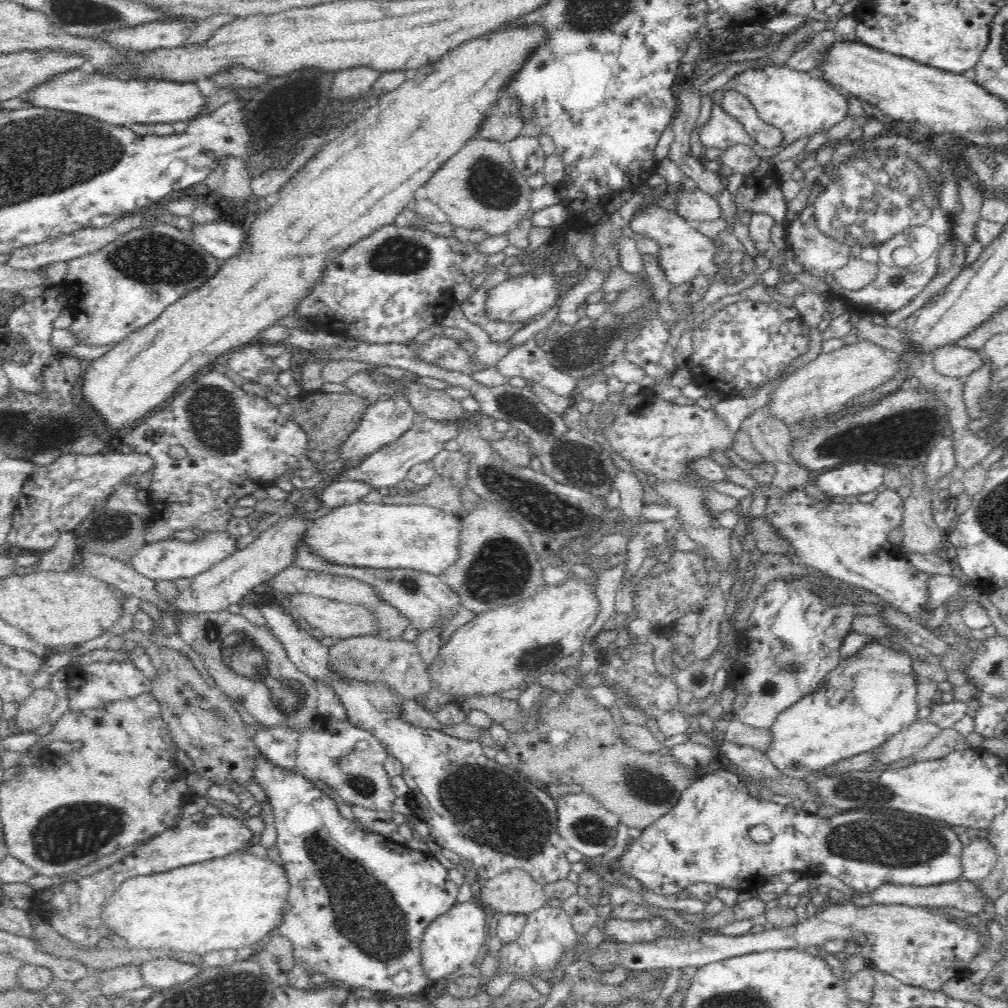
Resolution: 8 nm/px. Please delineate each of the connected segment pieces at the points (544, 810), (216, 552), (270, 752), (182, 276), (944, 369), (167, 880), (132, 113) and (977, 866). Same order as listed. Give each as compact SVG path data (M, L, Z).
M278 600L260 602L256 606L266 619L266 625L272 634L284 645L290 660L314 680L320 680L334 689L346 709L349 721L354 726L374 734L387 754L400 760L403 766L401 776L409 787L406 797L411 816L415 815L427 824L429 834L441 848L452 850L464 862L473 865L479 872L480 882L512 869L524 869L541 886L568 878L571 863L566 859L565 843L557 831L557 803L544 786L525 777L512 765L502 765L494 759L488 759L482 753L482 746L476 739L465 741L444 734L441 730L420 728L402 720L399 716L400 703L405 698L398 696L397 690L392 689L392 686L362 681L346 683L336 679L328 668L327 646L312 637L306 625L285 609Z
M206 531L198 536L194 542L181 542L175 539L167 539L154 543L147 543L134 554L130 565L142 576L154 581L173 581L178 578L194 578L202 574L216 562L228 558L230 554L237 552L237 539L226 531Z
M289 726L263 727L253 736L253 741L273 766L293 770L297 761L300 733L300 730L292 730Z
M149 223L142 228L130 230L128 234L106 244L100 250L68 260L68 274L59 286L66 292L68 309L73 314L70 331L76 334L82 344L88 346L116 345L128 334L157 320L168 306L190 290L202 288L220 270L216 259L198 245L187 231L167 223Z
M964 346L940 347L932 353L936 372L944 376L958 377L962 380L980 368L983 363L982 355Z
M248 850L236 851L222 858L181 866L161 874L130 878L110 897L102 914L102 921L110 932L126 940L126 950L134 953L139 948L174 948L204 954L209 967L230 966L237 960L238 950L259 943L264 934L276 933L282 922L290 884L286 871L275 853L265 857Z
M86 67L53 76L49 81L27 90L22 97L38 108L83 114L128 128L132 124L172 124L178 120L189 122L206 104L206 96L200 93L195 82L180 83L162 78L119 79L98 74Z
M988 838L970 840L963 846L961 878L974 882L978 887L992 873L997 862L998 851Z

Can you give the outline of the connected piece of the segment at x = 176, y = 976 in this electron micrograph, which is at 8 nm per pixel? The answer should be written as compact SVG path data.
M154 958L140 965L140 973L146 986L154 991L182 984L202 972L202 965L192 965L186 962L166 958Z

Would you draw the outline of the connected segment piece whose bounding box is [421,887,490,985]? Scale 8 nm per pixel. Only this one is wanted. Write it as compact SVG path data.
M475 887L474 897L470 898L468 902L456 903L450 911L434 920L422 936L422 967L426 978L430 979L433 985L437 985L448 974L454 974L458 970L474 965L479 958L482 946L485 946L490 914L478 902L476 891Z

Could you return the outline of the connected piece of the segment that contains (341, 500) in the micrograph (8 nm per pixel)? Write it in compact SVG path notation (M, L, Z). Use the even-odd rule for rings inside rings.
M335 481L317 490L317 498L326 507L338 507L358 503L372 489L370 484L361 481Z

